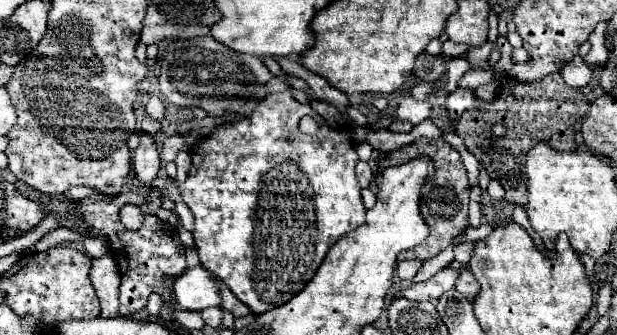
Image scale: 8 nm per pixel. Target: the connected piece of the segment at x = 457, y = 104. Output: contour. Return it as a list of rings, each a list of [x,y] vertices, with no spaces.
[[[456,89],[454,93],[450,93],[450,95],[446,97],[444,107],[446,107],[446,111],[448,111],[448,117],[450,117],[452,121],[456,121],[464,111],[474,109],[474,107],[478,107],[480,103],[482,103],[482,99],[478,99],[472,89]]]

